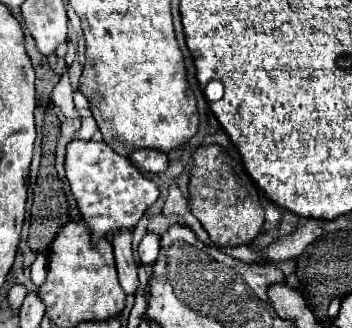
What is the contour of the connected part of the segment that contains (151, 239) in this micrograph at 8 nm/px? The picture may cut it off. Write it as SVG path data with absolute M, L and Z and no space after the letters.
M151 231L141 239L141 243L139 243L139 247L137 247L137 253L139 253L139 259L141 259L143 265L157 261L159 243L161 243L161 235L151 233Z

